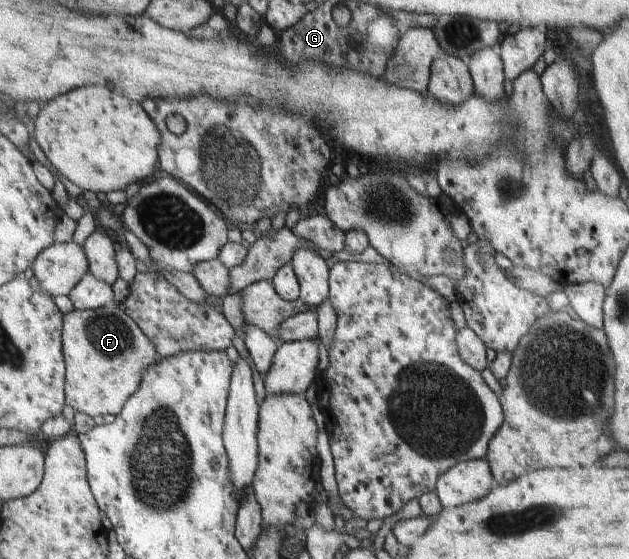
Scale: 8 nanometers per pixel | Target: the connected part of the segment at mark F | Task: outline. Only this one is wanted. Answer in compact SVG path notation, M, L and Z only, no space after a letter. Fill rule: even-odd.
M111 303L104 308L74 308L64 315L63 346L66 362L66 404L74 412L91 418L104 414L118 415L125 403L137 393L144 382L145 371L159 362L155 342L124 311Z

